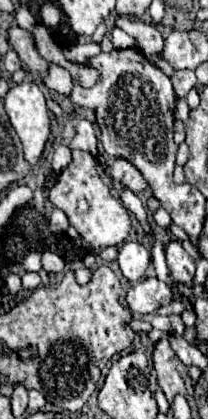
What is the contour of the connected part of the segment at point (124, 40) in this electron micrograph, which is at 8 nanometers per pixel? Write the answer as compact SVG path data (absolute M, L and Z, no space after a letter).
M115 29L115 37L111 40L117 49L129 48L136 45L135 39L121 29Z

